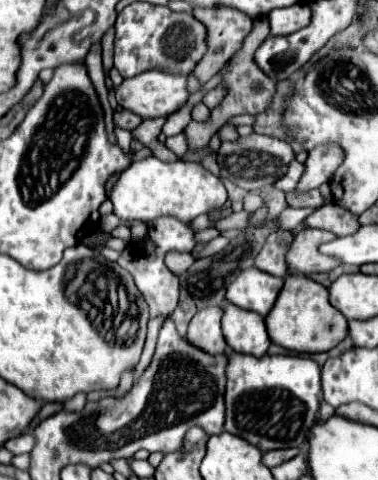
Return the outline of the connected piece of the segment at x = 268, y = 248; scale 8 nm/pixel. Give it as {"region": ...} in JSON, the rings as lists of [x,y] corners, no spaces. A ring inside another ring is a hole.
{"region":[[[275,230],[267,236],[261,252],[255,258],[255,268],[273,274],[273,276],[285,276],[287,274],[287,264],[285,264],[285,252],[293,240],[291,232],[285,230]],[[279,238],[281,238],[281,262],[279,262]]]}

